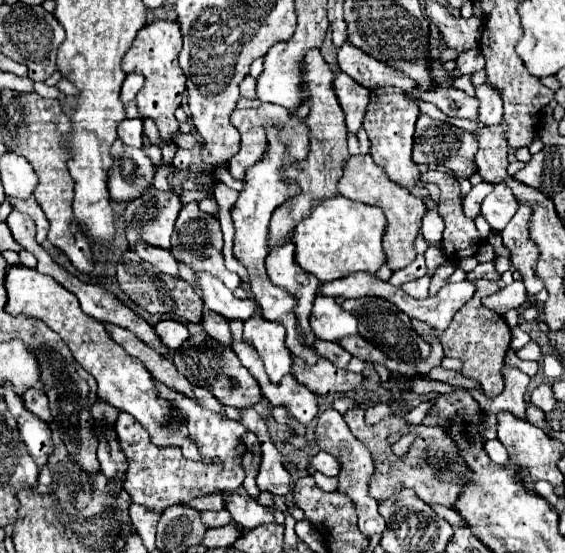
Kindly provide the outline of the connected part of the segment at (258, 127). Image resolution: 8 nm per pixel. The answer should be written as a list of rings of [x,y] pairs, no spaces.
[[[262,103],[258,109],[234,109],[230,119],[232,119],[232,125],[242,135],[240,153],[234,155],[228,165],[228,171],[234,179],[244,179],[246,169],[254,165],[268,149],[262,121],[272,119],[276,123],[282,123],[286,121],[286,117],[288,117],[288,111],[276,105],[268,105],[268,103]]]

